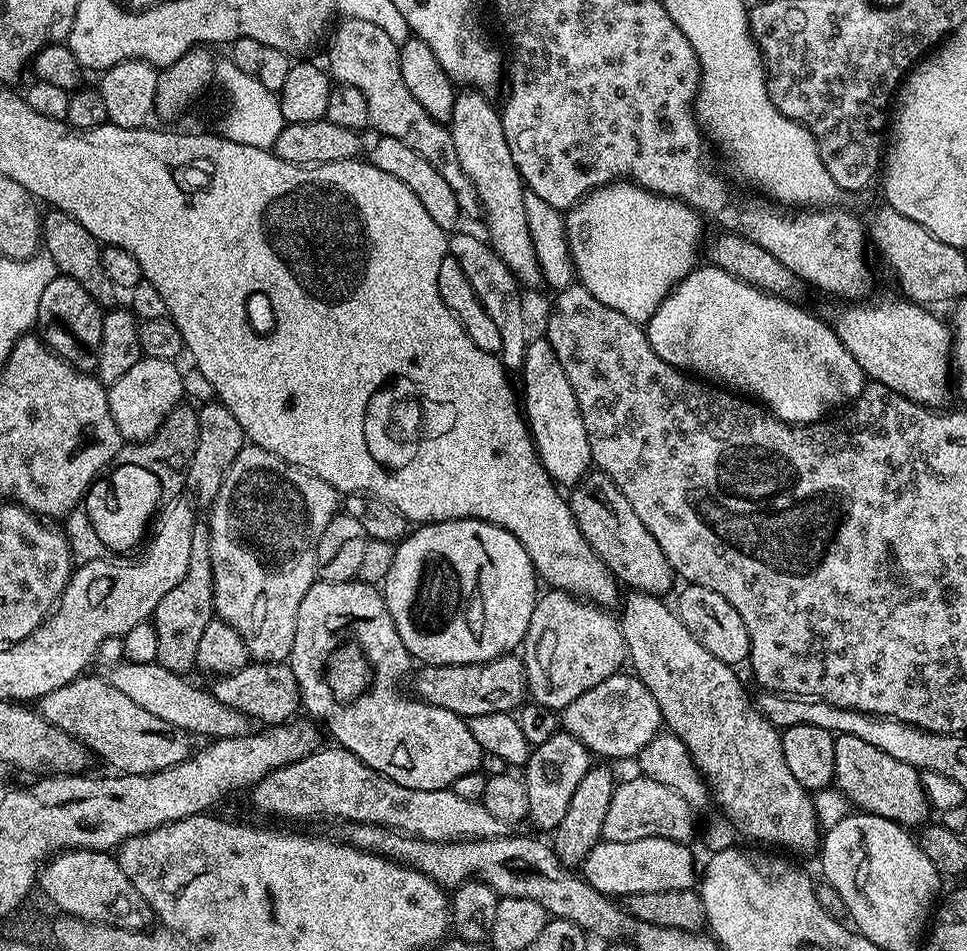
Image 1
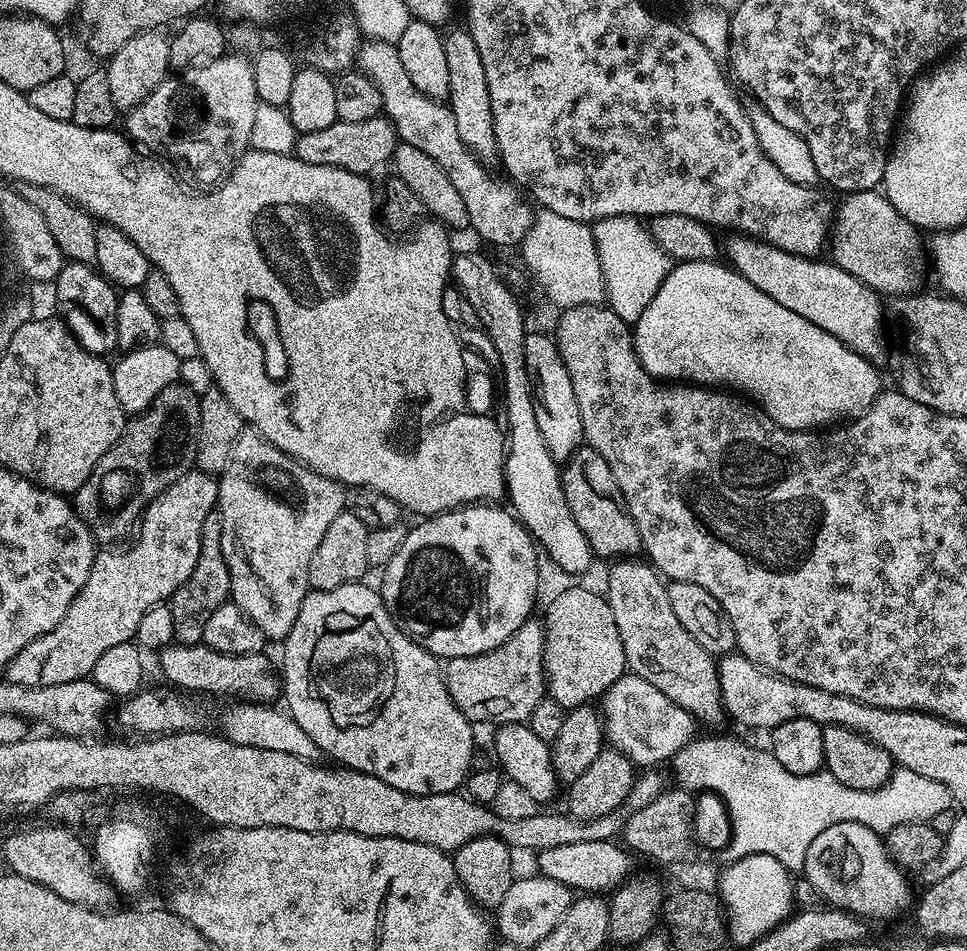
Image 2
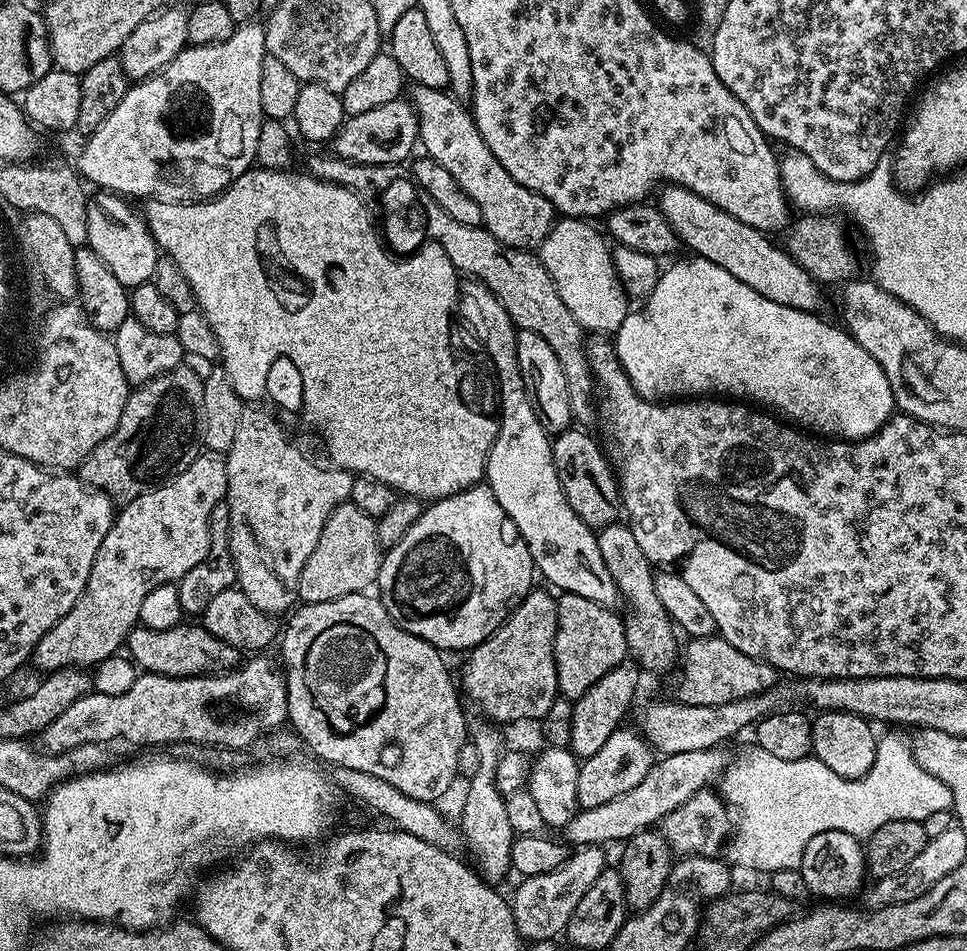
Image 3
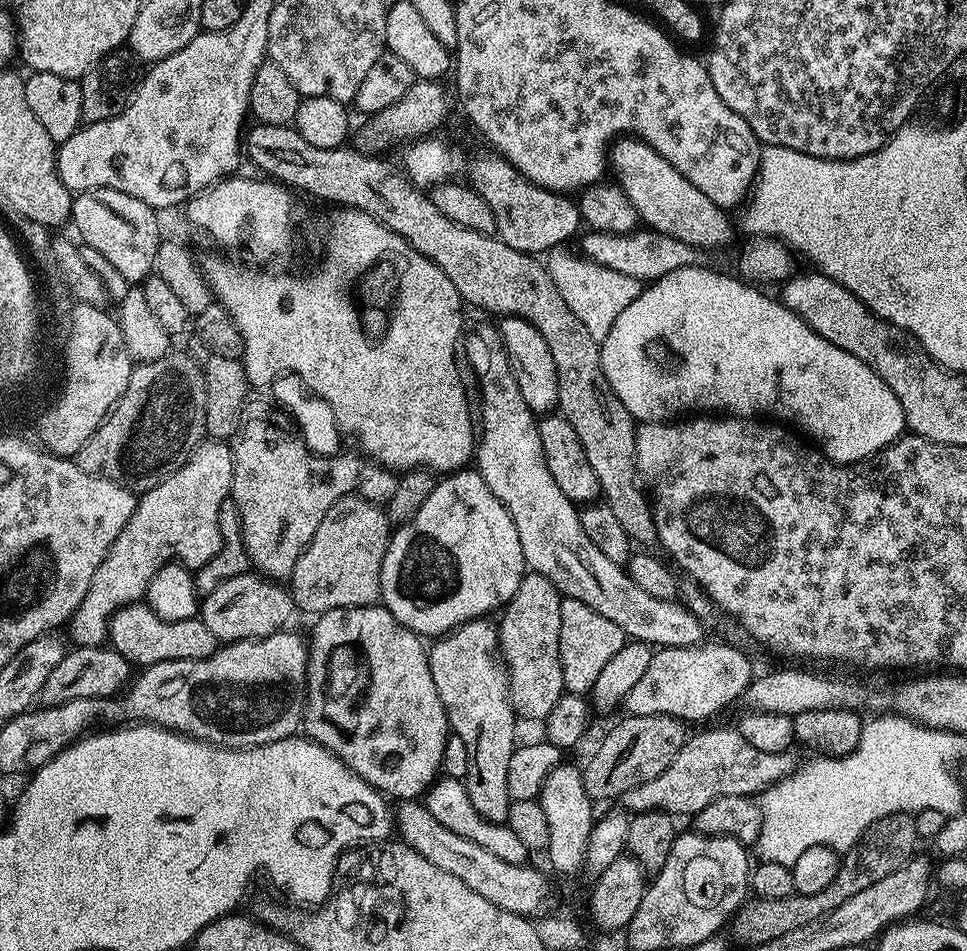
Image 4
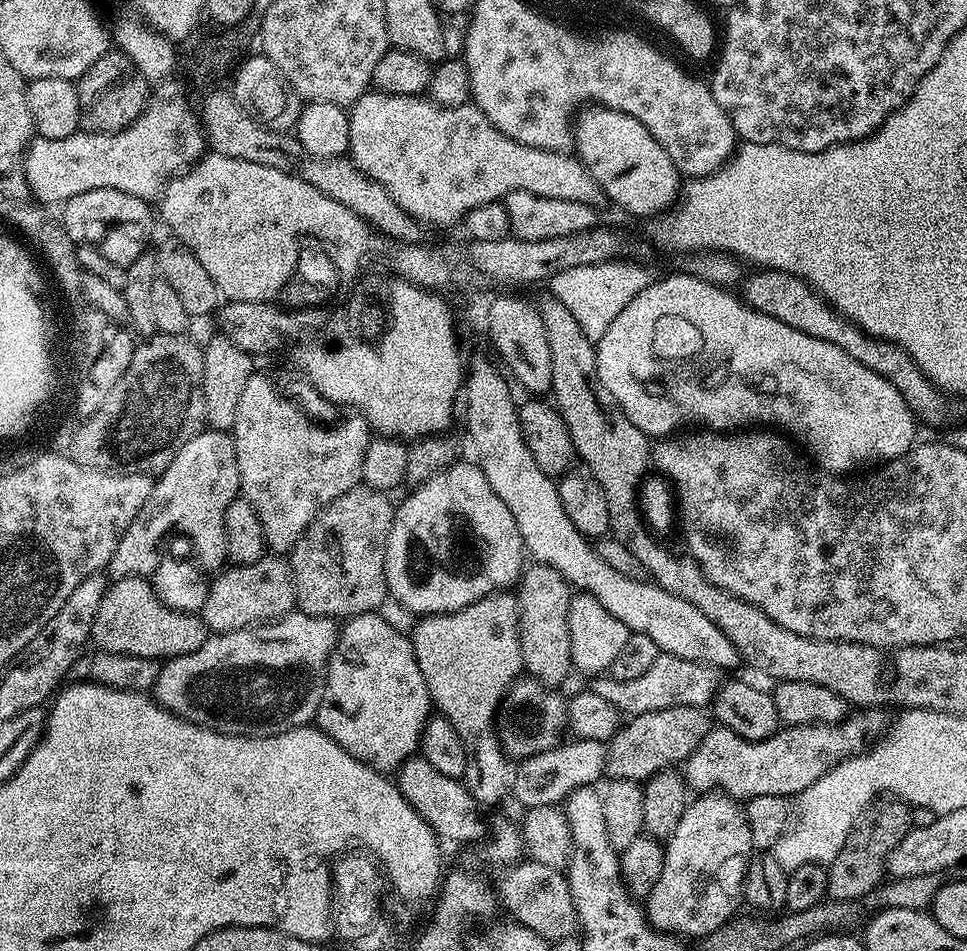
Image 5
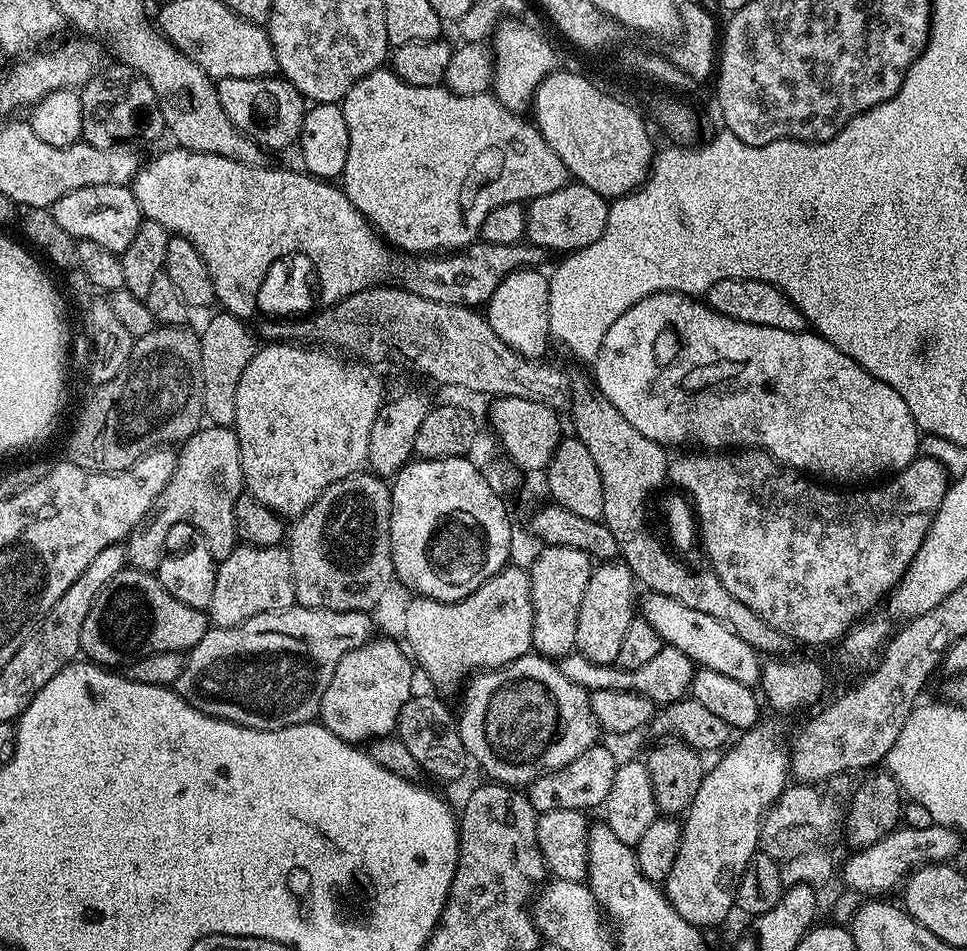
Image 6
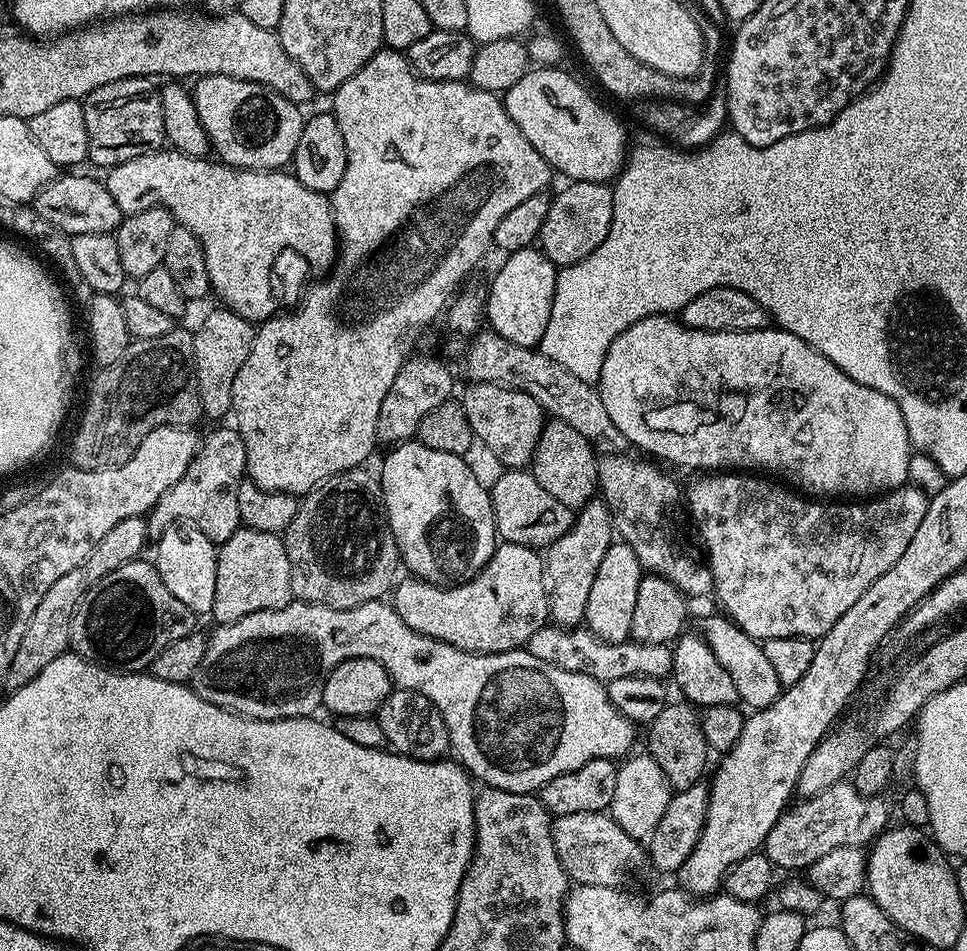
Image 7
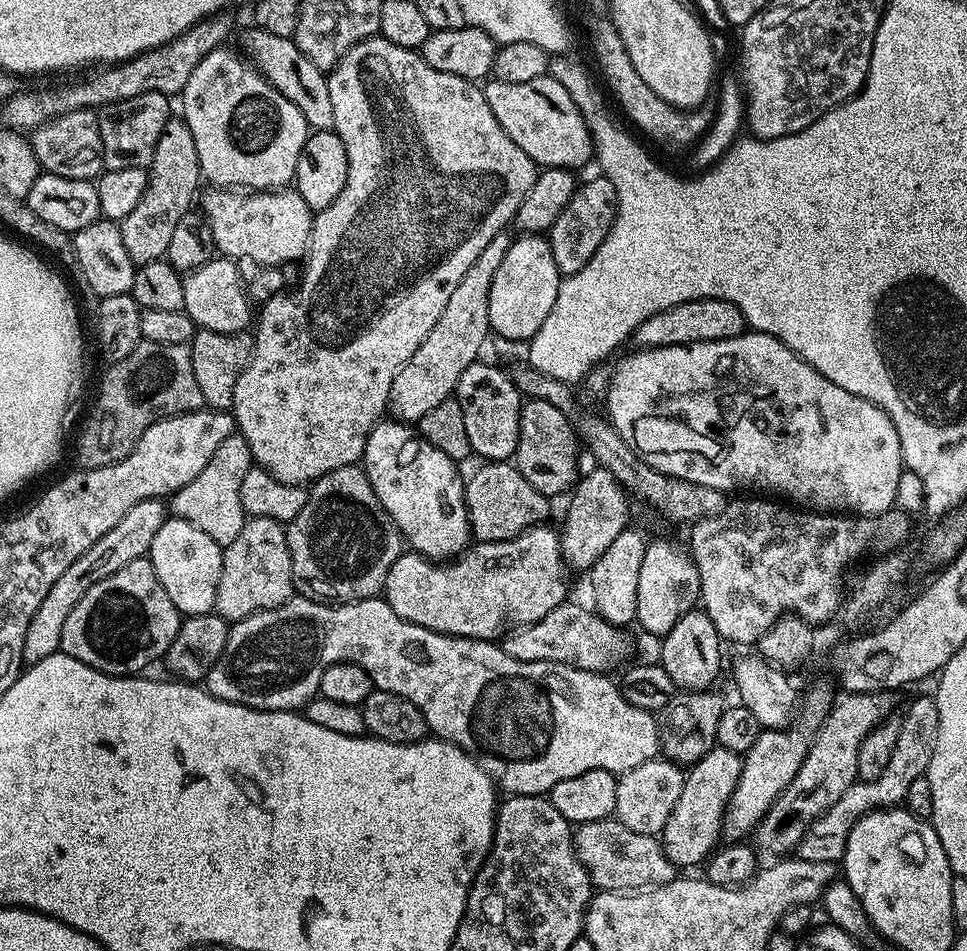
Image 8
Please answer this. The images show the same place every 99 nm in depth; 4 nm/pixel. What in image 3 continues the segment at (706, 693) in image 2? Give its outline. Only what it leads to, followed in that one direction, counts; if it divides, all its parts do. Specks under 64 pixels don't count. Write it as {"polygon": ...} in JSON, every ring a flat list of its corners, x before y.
{"polygon":[[617,522,599,529,596,532,596,541,602,554,602,562,606,562,606,570,610,570,610,578,614,578,623,603,632,607,632,613,623,617,631,659,645,673,668,672,671,668,673,671,678,664,678,632,654,590,654,566,646,558,646,554,642,554,642,546,638,546,627,523]]}

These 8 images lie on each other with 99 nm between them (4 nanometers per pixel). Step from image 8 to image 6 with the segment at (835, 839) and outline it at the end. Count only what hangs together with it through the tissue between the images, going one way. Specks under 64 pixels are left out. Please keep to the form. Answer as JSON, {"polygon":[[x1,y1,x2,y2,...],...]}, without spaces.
{"polygon":[[803,782,793,783,785,787,783,794,771,804,768,812,764,815,764,821,760,827,760,847,759,851,770,854,777,862,783,862,790,858,798,858,798,854,806,854,819,849,823,840,828,840,836,832,836,827,842,824,842,808,835,804,824,792,819,792,819,787]]}

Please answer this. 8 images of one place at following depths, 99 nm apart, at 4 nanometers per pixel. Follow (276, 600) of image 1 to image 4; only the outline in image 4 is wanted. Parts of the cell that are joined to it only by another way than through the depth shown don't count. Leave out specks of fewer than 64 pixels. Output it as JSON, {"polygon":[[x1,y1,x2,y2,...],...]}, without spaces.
{"polygon":[[245,403,240,424,230,438,234,462,230,498,240,515,251,567,269,580,284,582,291,577,310,538,314,538,318,522,326,518,326,510,338,498,356,492,362,460,355,451,341,450,334,456,312,452,299,435,284,432,284,420,271,403,252,403]]}

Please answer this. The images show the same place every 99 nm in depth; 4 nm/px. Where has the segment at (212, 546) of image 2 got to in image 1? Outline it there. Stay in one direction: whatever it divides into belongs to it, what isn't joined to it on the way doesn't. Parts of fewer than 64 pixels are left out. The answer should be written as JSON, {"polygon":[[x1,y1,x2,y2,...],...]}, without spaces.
{"polygon":[[198,522,194,526,194,542,190,546,190,566,186,570,186,578,158,602,156,611,150,617,150,623,158,634,157,664,166,670,188,674,196,668,198,641,206,626,214,618,212,595,214,594,214,578,212,577,212,533,207,523]]}

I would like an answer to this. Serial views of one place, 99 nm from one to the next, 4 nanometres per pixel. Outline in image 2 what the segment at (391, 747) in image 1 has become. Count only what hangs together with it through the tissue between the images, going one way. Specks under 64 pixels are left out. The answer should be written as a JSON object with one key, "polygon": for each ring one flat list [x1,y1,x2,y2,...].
{"polygon":[[357,582,343,584,334,590,322,590,321,592,312,590,302,602,302,606,298,610,298,618,294,622,290,634,282,642,282,648,284,648,282,700,288,703,286,711,289,716,294,718,294,722,298,722,298,726,302,726,302,730,306,730,306,738,310,738,310,742,317,744,321,753,325,757,329,756,327,759,337,765,352,768,355,772,365,772,376,776,382,782,386,782,411,796,455,792,467,781,468,774,472,771,473,721,467,720,462,714,462,710,458,710,458,706,450,698,450,694,446,690,441,661,437,657,431,656,421,644,410,639,396,625,396,620,388,612,388,607,384,605,383,596,375,587,367,588,366,585,367,583]]}

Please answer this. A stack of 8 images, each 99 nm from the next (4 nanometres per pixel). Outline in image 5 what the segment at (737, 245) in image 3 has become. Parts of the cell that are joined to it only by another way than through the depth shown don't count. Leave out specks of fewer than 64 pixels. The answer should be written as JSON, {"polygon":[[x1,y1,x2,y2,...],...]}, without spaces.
{"polygon":[[585,107,574,120,574,152,586,170,590,170,605,197,632,216,659,217,669,211,681,195,682,177,674,162,670,162,670,154,666,154,666,150,658,146,654,134,650,134,650,130,646,130,638,118,630,118,630,114,622,114,613,108]]}

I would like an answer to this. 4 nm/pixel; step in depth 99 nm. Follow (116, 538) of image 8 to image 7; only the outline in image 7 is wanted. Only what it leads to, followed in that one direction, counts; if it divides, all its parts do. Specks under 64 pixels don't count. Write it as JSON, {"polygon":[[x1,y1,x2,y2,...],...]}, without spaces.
{"polygon":[[144,516,122,518,122,522,118,522,118,526,110,529,102,537,102,542,98,542,98,546,90,550,90,558,86,558,82,566,74,566,70,574,62,574,62,578,58,578,58,582,54,582,54,586,46,590,42,602,38,602,34,618,30,618,30,626,14,654,14,662,10,662,8,676,2,682,3,687,8,687,9,693,18,691,22,686,26,686,26,682,38,678,38,674,42,674,42,670,46,670,46,666,50,666,54,658,69,651,70,626,80,599,88,593,90,586,97,584,106,574,118,570,118,566,126,562,137,559,143,553,140,551,143,550,144,543,149,543,149,540,148,521]]}

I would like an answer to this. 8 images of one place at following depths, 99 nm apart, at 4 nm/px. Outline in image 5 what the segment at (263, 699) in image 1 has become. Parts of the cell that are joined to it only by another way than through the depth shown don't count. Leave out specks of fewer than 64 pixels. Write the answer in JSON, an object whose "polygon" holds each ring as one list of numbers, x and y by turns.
{"polygon":[[127,576,122,580,112,580,106,594,102,598,102,606,98,606,98,614,94,614,91,643,101,652,114,654,138,654,138,658,154,658,161,662,182,654,190,654,198,650,210,633,199,615,190,612,179,612,166,606,158,598,152,588,151,579,142,576]]}

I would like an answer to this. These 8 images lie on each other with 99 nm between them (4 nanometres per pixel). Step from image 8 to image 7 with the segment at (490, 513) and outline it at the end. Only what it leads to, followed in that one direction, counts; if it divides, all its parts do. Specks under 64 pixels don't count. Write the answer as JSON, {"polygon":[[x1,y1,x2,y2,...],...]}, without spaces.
{"polygon":[[504,470,501,473,490,484,496,534,501,541,544,550,572,529,573,509,562,506,558,498,553,498,549,492,542,490,542,486,538,486,538,482,532,477,531,471]]}

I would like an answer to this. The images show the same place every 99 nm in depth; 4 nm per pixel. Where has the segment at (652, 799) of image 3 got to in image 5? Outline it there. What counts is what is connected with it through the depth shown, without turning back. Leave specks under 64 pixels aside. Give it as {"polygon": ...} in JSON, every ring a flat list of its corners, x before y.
{"polygon":[[865,708,863,710,853,711,845,720,841,720,839,724,807,724,806,726,794,726,793,728,784,726,780,731,774,733,768,740,747,740,738,734,734,734,729,728,713,727,706,734,706,738,702,738,702,742,698,746,698,750,694,750,694,754,690,754,688,759,682,765,682,775,684,783,688,785,693,793,703,794,706,792,723,792,724,795,732,797,733,800,747,802,755,798,755,796,783,796,785,798,795,798,800,795,802,790,806,790,810,786,814,786,814,782,818,782,818,778,822,778,822,774,826,774,834,766,838,766,843,760,848,760,851,756,865,751,869,747,870,742,875,741,877,737,885,731,886,720,884,724,883,711,880,708]]}

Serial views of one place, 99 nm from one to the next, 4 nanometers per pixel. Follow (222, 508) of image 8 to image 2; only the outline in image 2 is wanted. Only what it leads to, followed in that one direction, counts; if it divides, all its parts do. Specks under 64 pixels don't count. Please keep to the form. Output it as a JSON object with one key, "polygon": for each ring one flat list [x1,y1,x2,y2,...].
{"polygon":[[188,472,162,494,147,501,136,541,125,552,97,551,90,578,78,590,70,610,46,634,18,650,8,663,6,679,18,686,41,688,85,679,106,650,131,641,150,606,171,601,178,586,194,574,200,553,202,522,217,507,220,486,215,475]]}

